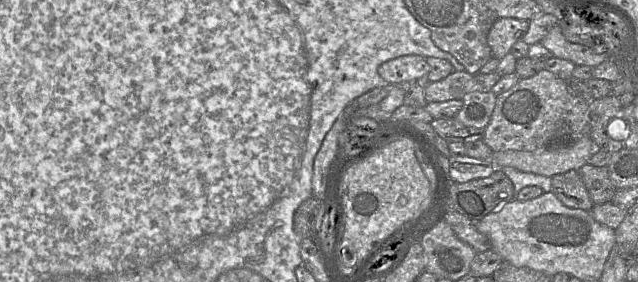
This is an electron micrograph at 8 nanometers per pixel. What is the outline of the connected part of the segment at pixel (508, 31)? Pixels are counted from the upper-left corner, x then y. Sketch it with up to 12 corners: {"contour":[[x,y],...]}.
{"contour":[[499,18],[487,42],[501,60],[527,32],[529,20]]}

